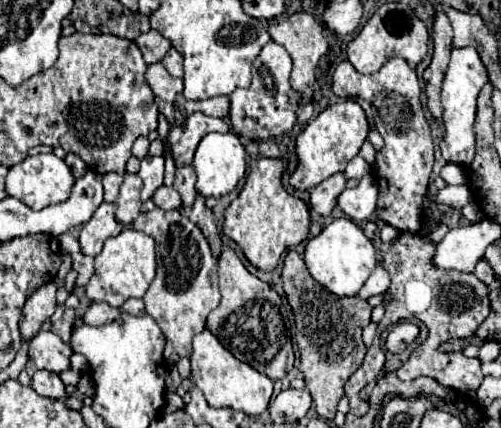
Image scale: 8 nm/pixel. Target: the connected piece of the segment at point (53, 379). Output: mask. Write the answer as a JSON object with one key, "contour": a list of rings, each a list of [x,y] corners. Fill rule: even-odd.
{"contour":[[[36,371],[32,375],[32,389],[48,399],[64,399],[66,397],[66,389],[64,383],[60,381],[60,377],[56,373],[48,373],[48,371]]]}

